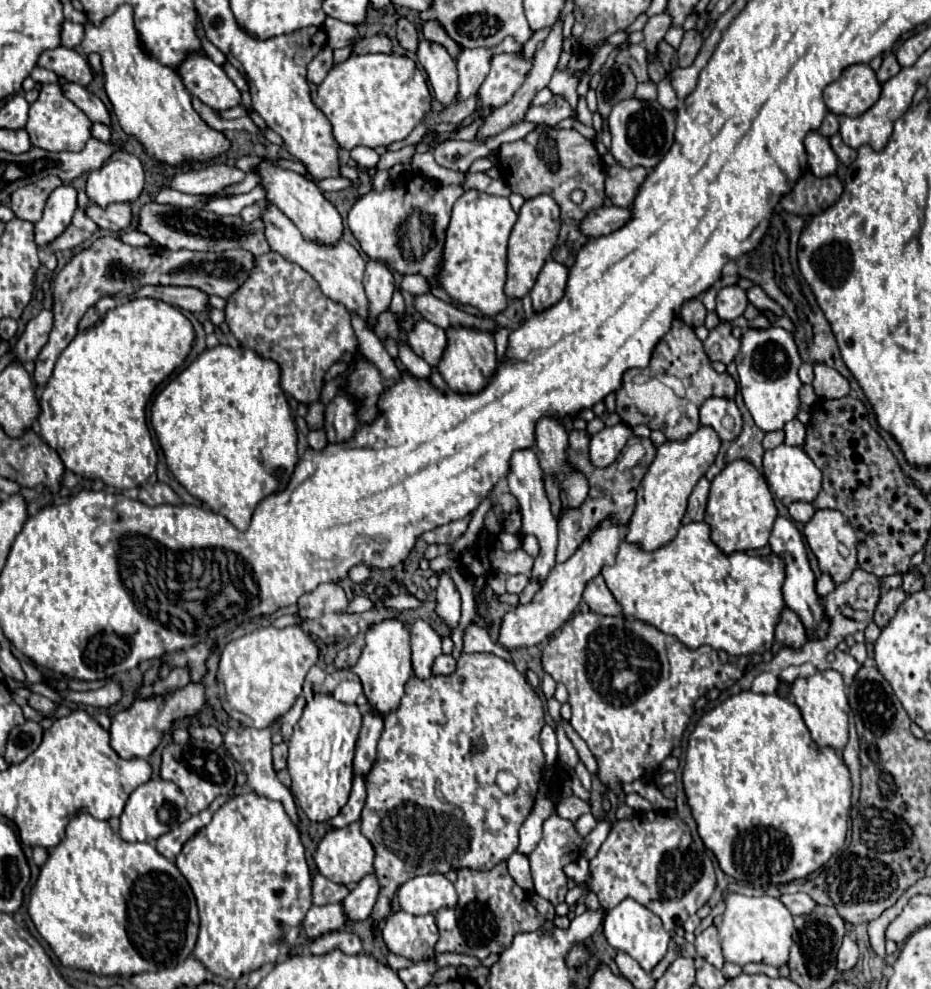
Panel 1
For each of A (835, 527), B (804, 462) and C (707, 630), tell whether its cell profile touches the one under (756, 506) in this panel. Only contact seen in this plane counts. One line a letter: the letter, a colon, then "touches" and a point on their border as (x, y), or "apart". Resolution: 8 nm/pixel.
A: apart
B: touches (768, 487)
C: touches (716, 545)

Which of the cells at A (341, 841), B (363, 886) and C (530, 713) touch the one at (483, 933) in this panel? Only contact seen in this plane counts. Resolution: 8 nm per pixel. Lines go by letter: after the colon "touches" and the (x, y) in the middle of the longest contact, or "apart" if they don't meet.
A: apart
B: apart
C: touches (482, 870)

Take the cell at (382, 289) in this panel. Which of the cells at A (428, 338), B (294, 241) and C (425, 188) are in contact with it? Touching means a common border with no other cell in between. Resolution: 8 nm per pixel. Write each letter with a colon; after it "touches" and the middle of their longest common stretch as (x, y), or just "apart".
A: apart
B: touches (364, 291)
C: touches (382, 262)

